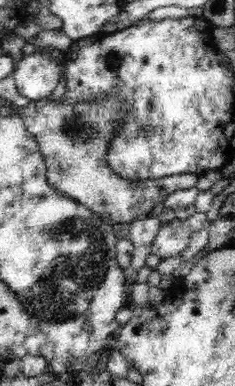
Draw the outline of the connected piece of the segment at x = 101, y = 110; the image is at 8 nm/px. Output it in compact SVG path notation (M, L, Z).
M117 93L94 99L76 99L74 103L48 101L47 98L29 101L17 113L23 118L26 130L39 145L39 152L47 166L45 176L51 189L71 196L79 204L98 214L107 224L132 224L138 218L148 216L153 207L172 192L194 188L198 182L199 176L194 174L127 181L109 168L106 154L113 138L134 116L134 107L128 103L128 99Z

